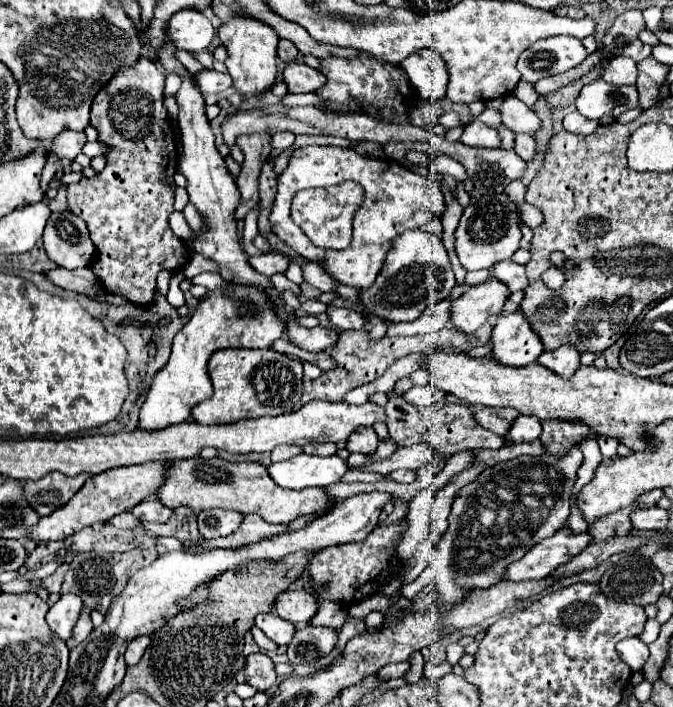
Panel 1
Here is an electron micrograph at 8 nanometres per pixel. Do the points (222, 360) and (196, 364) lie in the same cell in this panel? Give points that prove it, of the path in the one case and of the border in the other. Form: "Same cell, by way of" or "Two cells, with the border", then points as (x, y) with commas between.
Two cells, with the border (193, 421), (191, 409), (198, 402), (211, 398), (213, 394), (213, 384), (207, 371), (207, 365), (214, 352), (228, 348), (266, 349), (272, 347)

